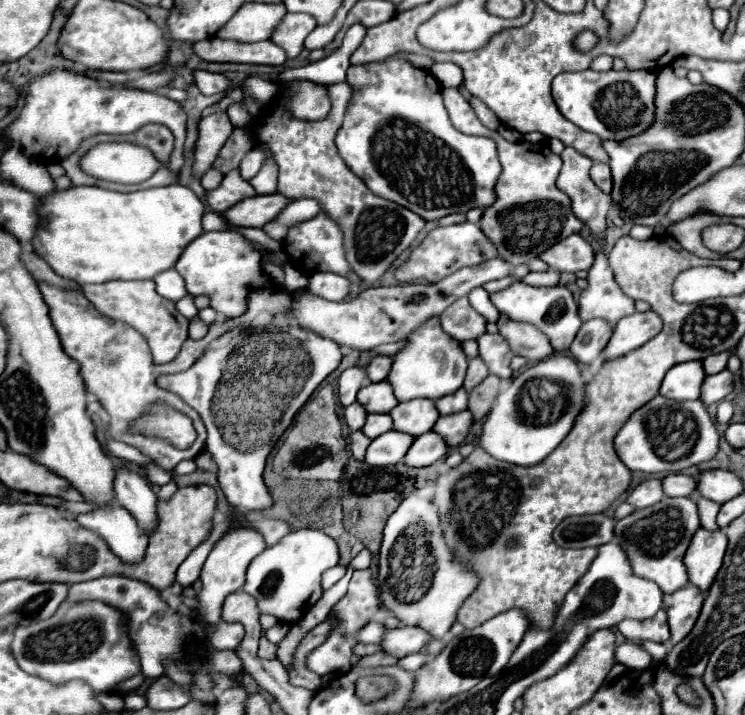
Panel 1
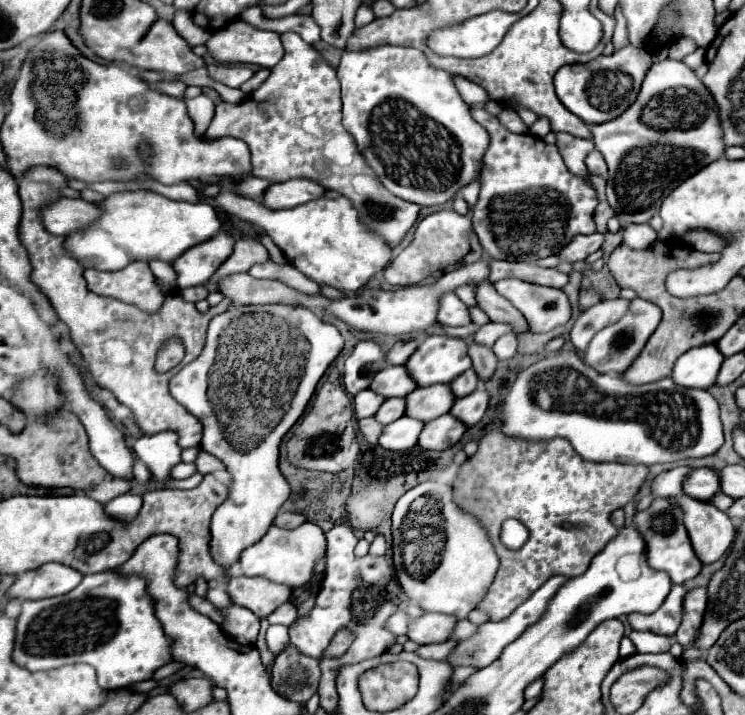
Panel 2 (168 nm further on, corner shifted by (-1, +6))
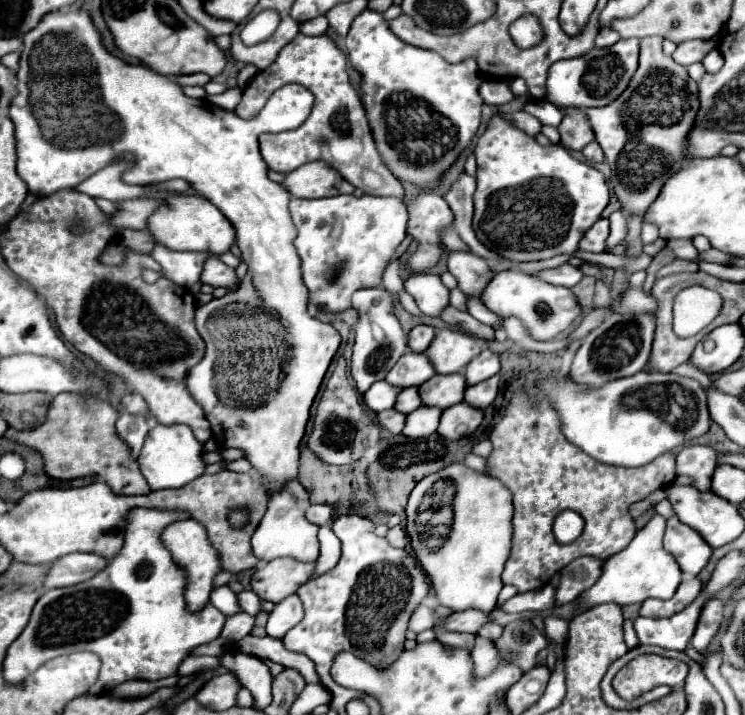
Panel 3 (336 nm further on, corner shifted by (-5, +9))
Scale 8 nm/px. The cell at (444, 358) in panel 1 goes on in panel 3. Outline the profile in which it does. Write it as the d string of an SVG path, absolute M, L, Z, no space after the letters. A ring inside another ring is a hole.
M443 328L437 332L435 340L429 344L425 354L433 362L439 374L463 372L465 366L481 352L481 342L471 334Z

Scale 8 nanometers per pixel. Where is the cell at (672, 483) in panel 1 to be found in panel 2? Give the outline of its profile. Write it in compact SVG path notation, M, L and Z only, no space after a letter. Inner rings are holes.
M693 469L681 483L683 495L697 501L709 501L719 491L719 475L713 469Z

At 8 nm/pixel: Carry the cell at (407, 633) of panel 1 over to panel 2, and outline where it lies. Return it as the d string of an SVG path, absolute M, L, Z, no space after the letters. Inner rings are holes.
M425 613L409 623L407 637L419 645L441 643L449 639L455 623L457 623L455 617L441 615L441 613Z

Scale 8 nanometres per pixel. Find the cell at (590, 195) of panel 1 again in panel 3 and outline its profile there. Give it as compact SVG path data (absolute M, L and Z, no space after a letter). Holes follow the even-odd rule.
M565 108L563 110L559 134L561 134L561 144L565 148L573 148L573 150L581 150L585 144L595 140L595 134L589 126L587 114L579 108Z

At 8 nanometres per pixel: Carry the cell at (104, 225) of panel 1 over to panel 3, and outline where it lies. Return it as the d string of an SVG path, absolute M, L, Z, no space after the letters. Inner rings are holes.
M169 196L149 218L149 232L155 242L181 252L209 252L213 256L225 254L235 242L235 228L231 222L213 206L209 200L201 196Z

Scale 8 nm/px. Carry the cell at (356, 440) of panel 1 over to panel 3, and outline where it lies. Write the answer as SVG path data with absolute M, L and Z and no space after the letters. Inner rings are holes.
M389 408L389 410L383 410L383 412L377 414L379 424L385 426L391 434L399 434L399 432L403 430L403 426L405 426L405 418L407 418L407 416L401 414L401 412L395 410L395 408Z

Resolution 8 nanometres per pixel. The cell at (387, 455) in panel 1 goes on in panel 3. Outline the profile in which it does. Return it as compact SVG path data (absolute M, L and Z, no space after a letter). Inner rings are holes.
M421 406L407 416L407 424L403 428L403 434L409 438L429 436L437 430L439 418L441 418L441 410L437 410L437 406Z

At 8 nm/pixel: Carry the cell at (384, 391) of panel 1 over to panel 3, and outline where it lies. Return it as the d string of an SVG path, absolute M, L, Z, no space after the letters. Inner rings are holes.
M409 350L391 368L385 380L397 388L407 388L407 386L421 386L421 382L427 382L431 376L435 376L435 370L429 358L425 354Z

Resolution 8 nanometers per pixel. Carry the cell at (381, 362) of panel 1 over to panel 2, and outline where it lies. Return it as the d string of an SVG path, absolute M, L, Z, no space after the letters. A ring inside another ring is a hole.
M399 341L399 343L395 343L395 345L387 351L387 363L405 365L405 361L413 355L415 349L417 349L417 343L415 343L415 341Z

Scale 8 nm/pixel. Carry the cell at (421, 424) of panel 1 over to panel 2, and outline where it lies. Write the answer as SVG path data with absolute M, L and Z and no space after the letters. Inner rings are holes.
M431 385L415 389L413 393L409 393L409 397L405 397L405 401L407 401L405 415L427 423L445 415L451 409L455 397L449 385Z

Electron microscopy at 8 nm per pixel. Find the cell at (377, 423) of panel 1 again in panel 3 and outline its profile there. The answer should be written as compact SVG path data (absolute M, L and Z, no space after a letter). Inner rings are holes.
M403 388L401 394L397 396L395 408L397 408L399 412L403 412L403 414L409 414L409 412L417 410L421 404L423 404L423 402L421 402L421 396L417 394L417 388Z

